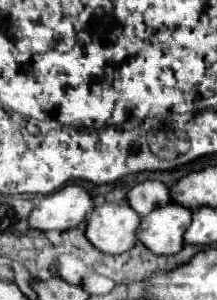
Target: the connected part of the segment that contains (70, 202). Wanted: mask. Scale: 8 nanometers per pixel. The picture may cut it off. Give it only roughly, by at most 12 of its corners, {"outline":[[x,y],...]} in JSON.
{"outline":[[79,185],[37,201],[27,223],[65,231],[85,221],[93,197]]}

